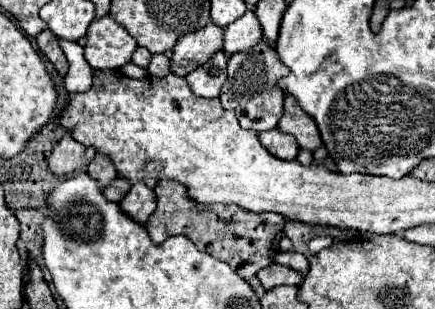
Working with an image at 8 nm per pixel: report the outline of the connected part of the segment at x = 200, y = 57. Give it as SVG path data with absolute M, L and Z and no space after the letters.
M209 22L205 28L183 36L177 40L171 52L171 72L177 76L187 76L201 64L205 64L215 50L221 50L223 44L223 28Z

